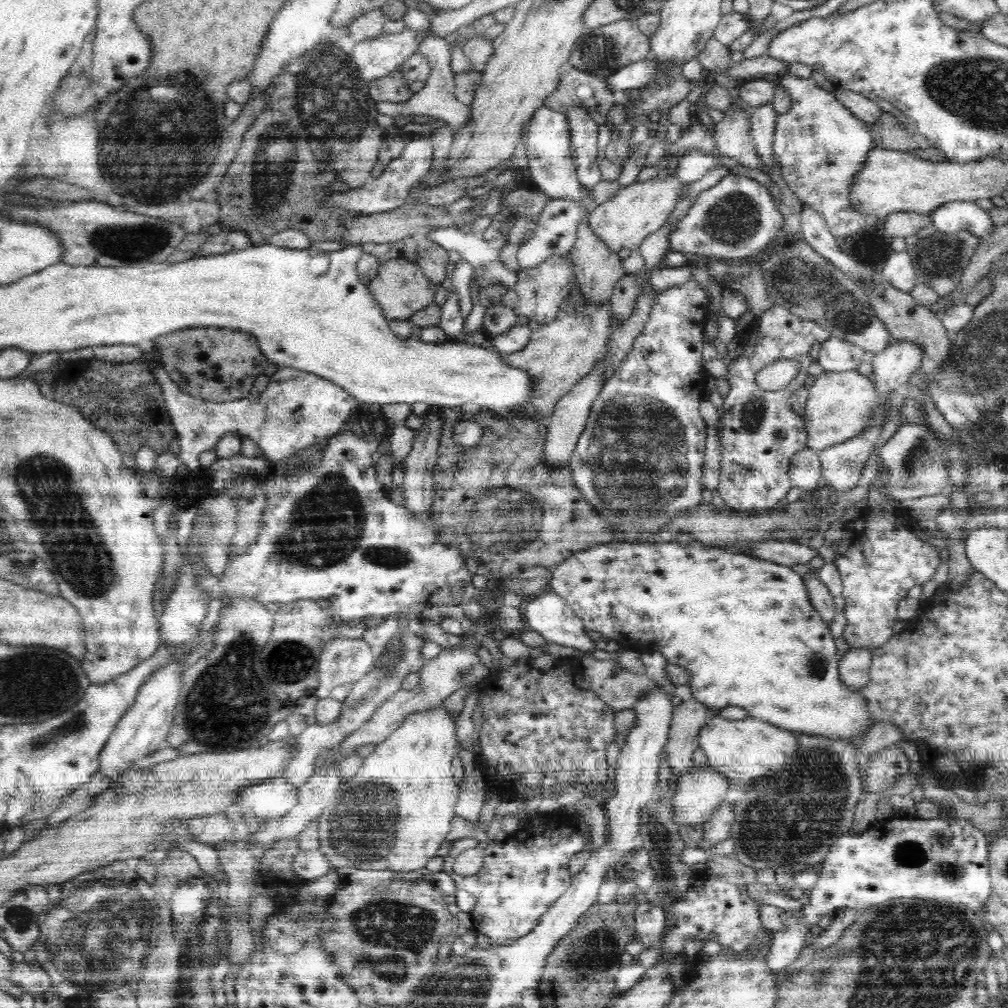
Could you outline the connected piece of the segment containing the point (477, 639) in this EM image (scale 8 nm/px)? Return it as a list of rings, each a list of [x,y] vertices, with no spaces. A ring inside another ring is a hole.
[[[463,634],[464,642],[461,647],[450,647],[442,649],[433,659],[426,661],[421,668],[421,681],[412,692],[400,690],[395,696],[388,698],[378,711],[374,712],[372,718],[362,724],[358,730],[346,736],[340,744],[336,744],[336,751],[347,758],[356,754],[356,750],[365,744],[378,744],[390,736],[401,724],[404,719],[414,712],[422,712],[429,709],[439,708],[456,690],[463,688],[466,684],[480,684],[485,677],[490,675],[489,669],[480,661],[478,650],[482,648],[480,644],[482,636],[474,634]]]

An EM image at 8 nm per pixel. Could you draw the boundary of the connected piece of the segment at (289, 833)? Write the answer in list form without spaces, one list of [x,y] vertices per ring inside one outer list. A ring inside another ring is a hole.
[[[338,767],[336,769],[330,769],[324,774],[315,772],[306,779],[304,784],[299,786],[296,804],[294,804],[284,816],[266,820],[265,827],[259,828],[260,830],[255,834],[250,834],[248,843],[250,843],[250,845],[258,843],[258,845],[264,847],[264,850],[272,851],[273,844],[276,841],[298,838],[300,832],[304,832],[303,830],[308,827],[310,821],[316,822],[318,818],[322,818],[336,803],[339,797],[340,784],[340,770]]]

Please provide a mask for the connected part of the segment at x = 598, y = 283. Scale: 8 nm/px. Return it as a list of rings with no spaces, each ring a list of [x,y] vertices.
[[[585,219],[580,224],[578,232],[576,232],[576,242],[574,242],[574,246],[572,246],[572,250],[568,252],[568,255],[574,266],[577,291],[583,294],[585,300],[592,306],[600,306],[600,304],[609,302],[616,282],[626,275],[626,271],[622,268],[618,253],[609,250],[604,241],[594,234],[594,231],[590,229],[590,225],[588,225],[588,220]]]

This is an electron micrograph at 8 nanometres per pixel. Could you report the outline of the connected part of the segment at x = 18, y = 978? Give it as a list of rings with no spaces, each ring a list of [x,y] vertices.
[[[32,962],[13,963],[7,976],[14,984],[20,985],[23,992],[32,994],[44,993],[52,986],[52,981],[46,969],[32,966]]]

